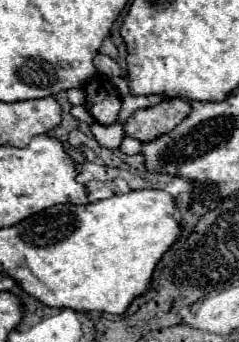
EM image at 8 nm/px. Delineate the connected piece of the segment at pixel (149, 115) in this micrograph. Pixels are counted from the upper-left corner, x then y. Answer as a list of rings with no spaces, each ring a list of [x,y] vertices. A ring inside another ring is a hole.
[[[180,99],[162,101],[148,109],[138,109],[126,123],[126,135],[138,141],[152,141],[158,135],[170,133],[190,111],[190,103]]]

